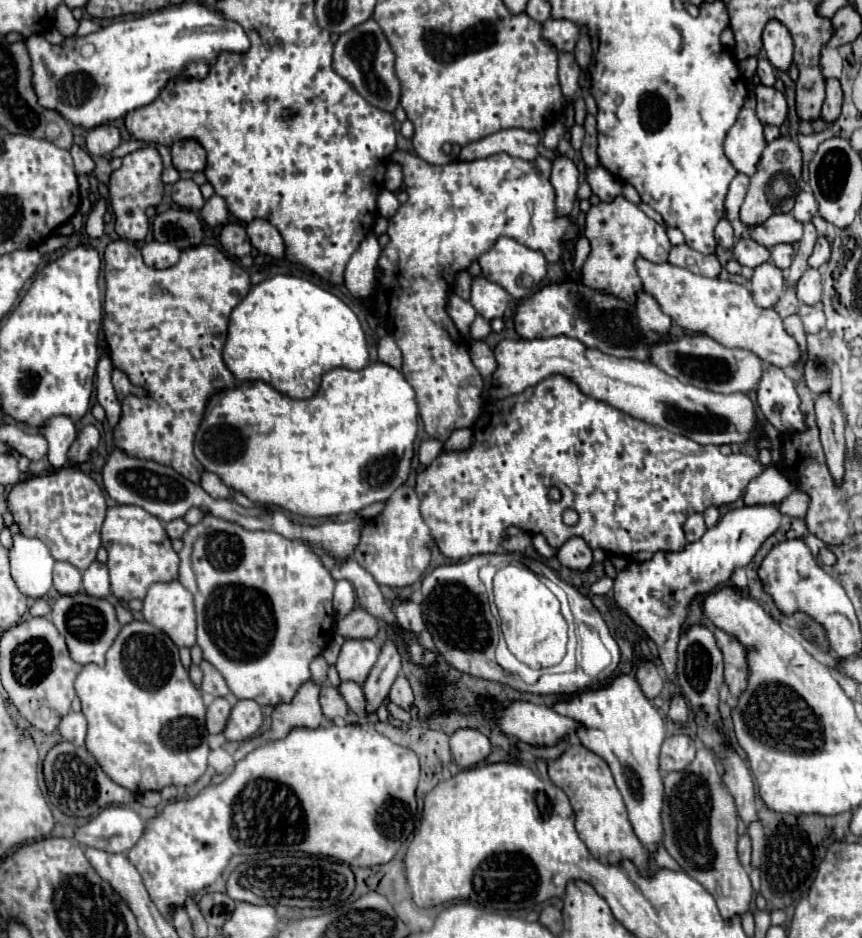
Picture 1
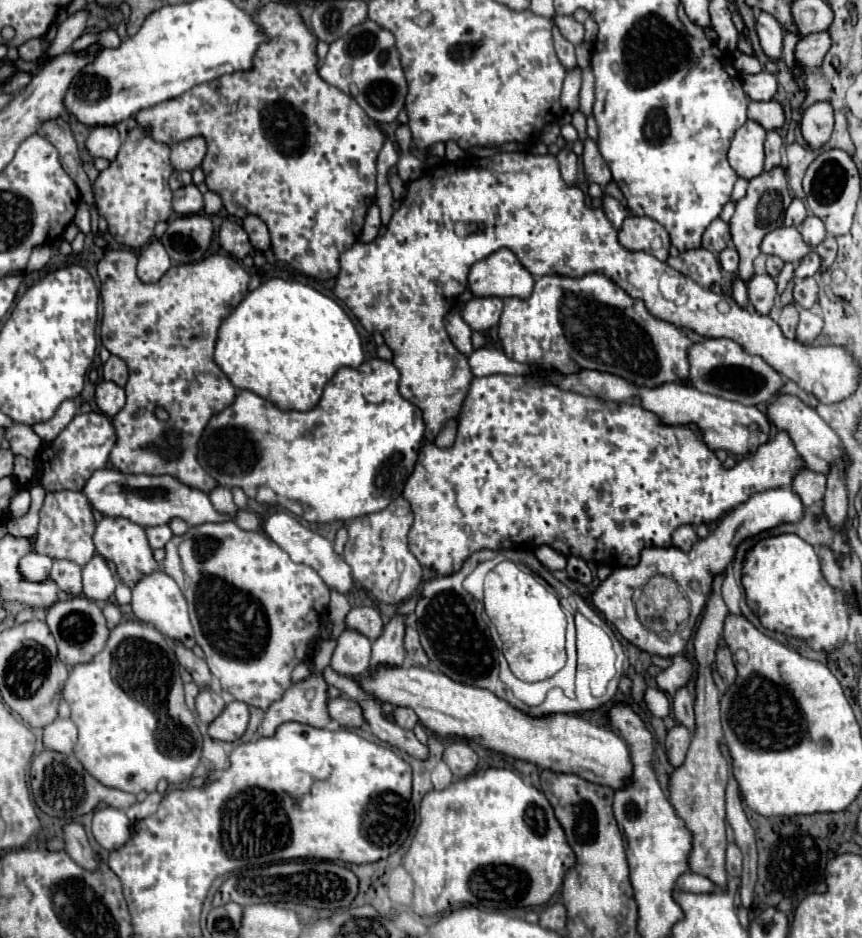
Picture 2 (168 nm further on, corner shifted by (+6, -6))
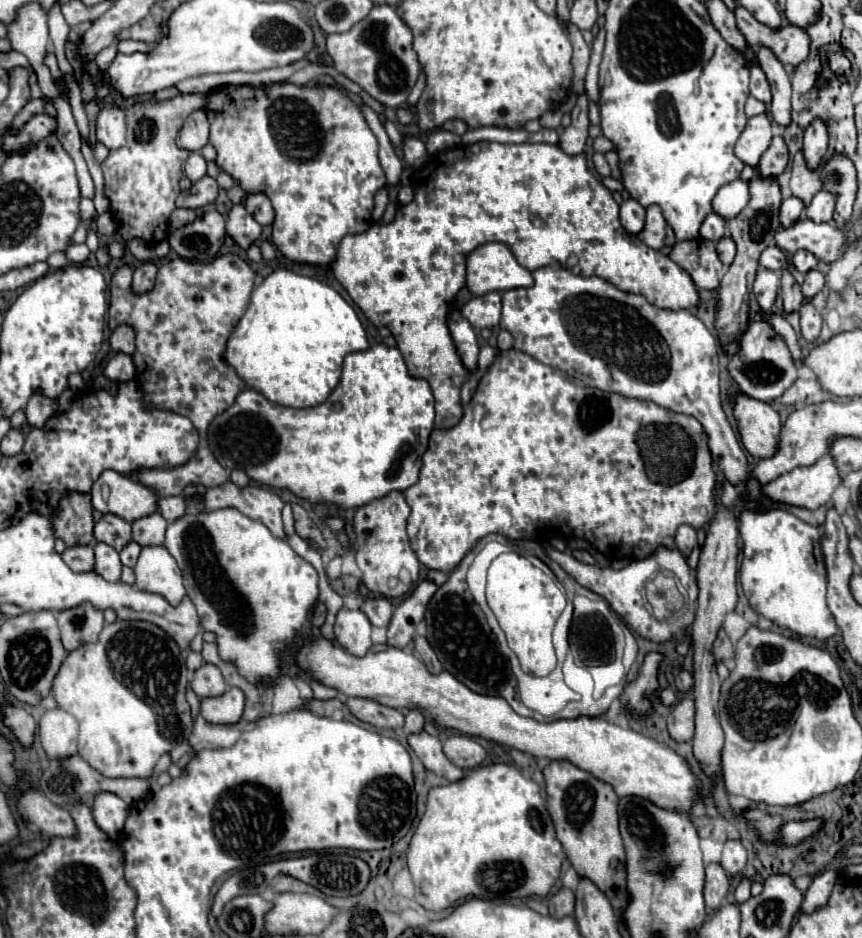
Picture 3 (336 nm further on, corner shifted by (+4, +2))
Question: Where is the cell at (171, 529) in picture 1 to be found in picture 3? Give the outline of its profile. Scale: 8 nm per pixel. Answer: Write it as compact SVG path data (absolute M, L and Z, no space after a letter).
M154 512L152 516L144 516L140 520L132 522L132 540L140 546L158 546L164 544L164 532L168 522L160 516L160 512Z

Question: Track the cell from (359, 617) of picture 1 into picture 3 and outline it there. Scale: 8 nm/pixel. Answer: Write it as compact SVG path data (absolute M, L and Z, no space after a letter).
M372 598L372 600L364 602L362 610L368 616L368 620L372 622L372 626L388 626L392 620L394 606L388 598Z

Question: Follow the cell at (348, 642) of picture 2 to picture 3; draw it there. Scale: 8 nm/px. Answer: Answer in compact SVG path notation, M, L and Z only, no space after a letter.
M340 608L336 614L336 622L334 622L336 642L354 656L364 656L370 650L372 646L370 628L372 624L362 610Z

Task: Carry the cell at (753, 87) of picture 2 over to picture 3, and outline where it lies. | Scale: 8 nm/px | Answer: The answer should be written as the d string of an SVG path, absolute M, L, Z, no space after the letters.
M756 64L750 66L750 94L764 104L770 104L770 100L772 100L772 92L770 92L770 84L766 80L766 74Z

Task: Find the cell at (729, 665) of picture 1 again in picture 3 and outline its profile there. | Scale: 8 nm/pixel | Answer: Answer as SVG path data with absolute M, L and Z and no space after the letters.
M724 630L718 632L718 638L714 640L714 646L712 646L712 654L720 662L726 662L726 660L730 660L734 656L734 644L728 640Z

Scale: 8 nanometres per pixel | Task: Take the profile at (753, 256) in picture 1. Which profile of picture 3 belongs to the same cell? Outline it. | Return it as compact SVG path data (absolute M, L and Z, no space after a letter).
M724 236L724 238L718 242L716 250L718 250L718 256L720 256L722 264L724 264L724 266L730 266L732 260L734 260L734 254L736 254L736 244L734 244L734 240L732 240L730 236Z

